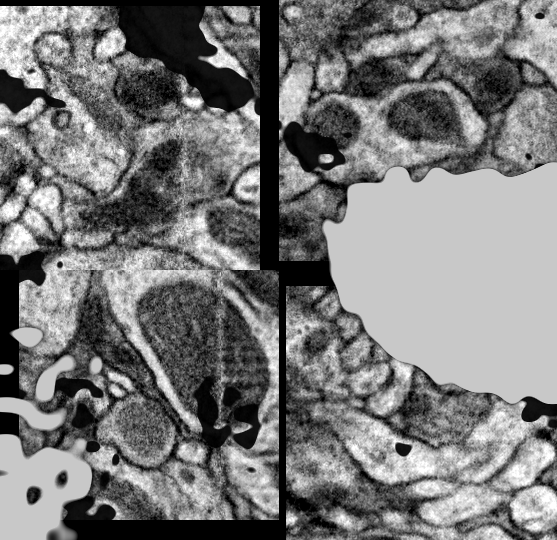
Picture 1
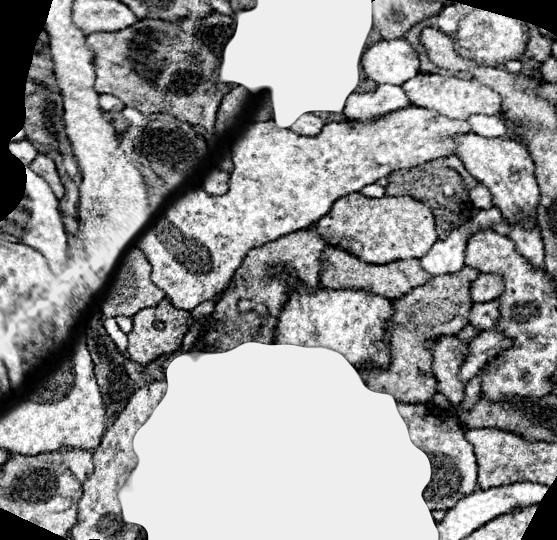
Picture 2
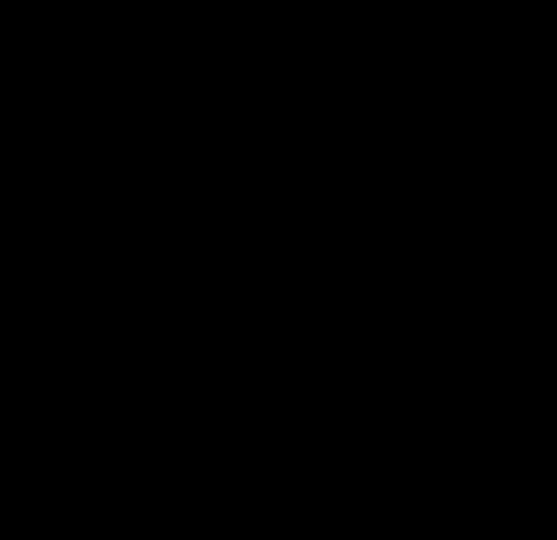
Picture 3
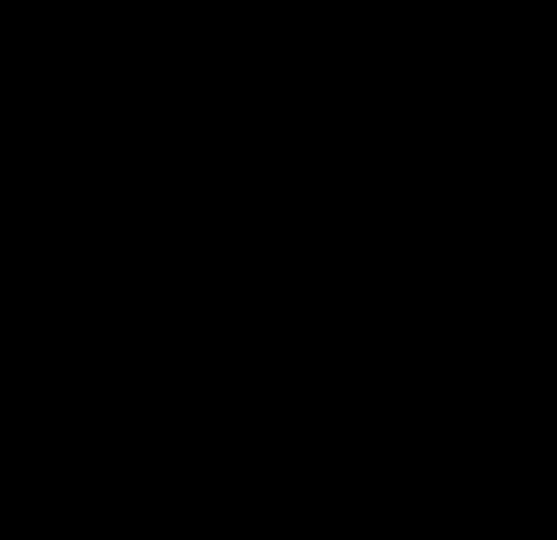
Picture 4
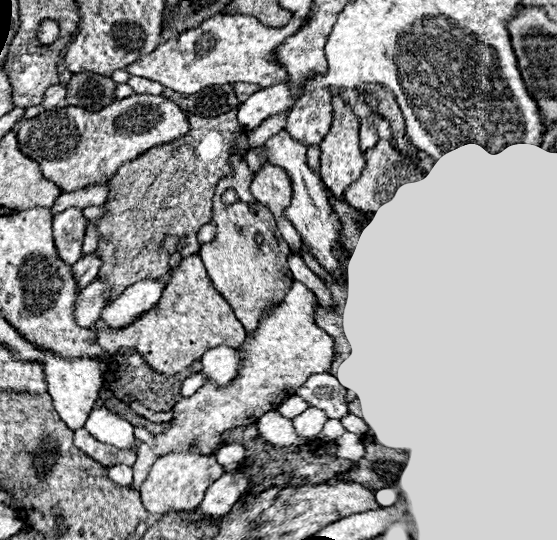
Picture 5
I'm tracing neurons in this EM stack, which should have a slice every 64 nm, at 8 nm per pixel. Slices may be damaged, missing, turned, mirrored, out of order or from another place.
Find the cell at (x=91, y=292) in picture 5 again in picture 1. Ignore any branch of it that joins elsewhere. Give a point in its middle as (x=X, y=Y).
(x=354, y=356)

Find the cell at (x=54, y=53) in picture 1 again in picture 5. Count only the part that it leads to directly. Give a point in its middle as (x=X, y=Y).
(x=300, y=271)

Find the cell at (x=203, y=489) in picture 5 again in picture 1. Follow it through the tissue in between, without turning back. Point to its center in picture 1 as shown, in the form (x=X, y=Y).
(x=468, y=503)

